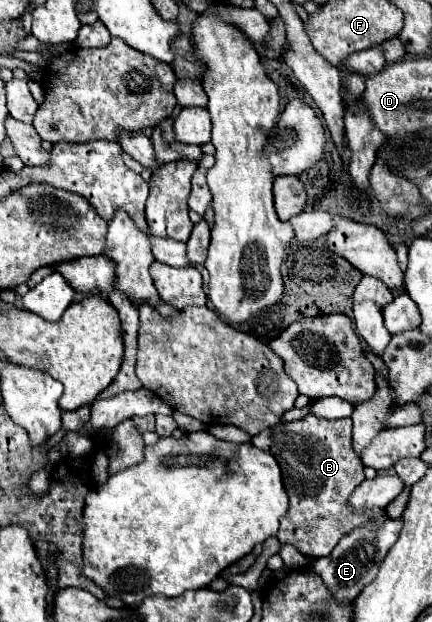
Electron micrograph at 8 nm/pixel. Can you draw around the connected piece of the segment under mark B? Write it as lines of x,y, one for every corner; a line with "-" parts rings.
313,414
291,424
277,424
263,430
251,440
257,448
271,452
283,472
283,486
289,496
289,510
281,518
277,538
281,544
293,544
309,558
331,554
337,542
359,526
383,526
383,508
363,508
357,512
349,506
351,492
365,480
363,462
353,450
351,418
323,420

